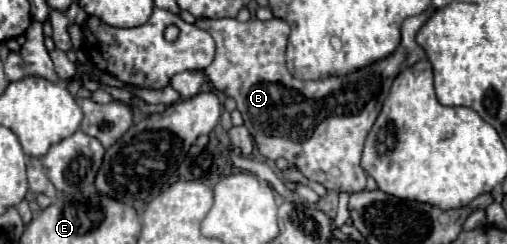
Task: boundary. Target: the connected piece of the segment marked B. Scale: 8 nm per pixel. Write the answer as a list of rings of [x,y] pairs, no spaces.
[[[422,16],[404,20],[402,42],[392,56],[344,78],[330,76],[314,82],[296,80],[288,72],[284,56],[290,26],[280,18],[272,18],[268,22],[200,18],[196,20],[196,26],[210,32],[216,42],[216,58],[204,70],[206,78],[212,82],[214,90],[236,100],[244,126],[256,140],[260,154],[268,160],[276,160],[280,156],[288,158],[308,180],[320,182],[328,190],[354,194],[366,188],[366,172],[360,166],[364,140],[380,114],[394,78],[404,68],[426,56],[424,48],[416,44],[416,34],[422,28]]]

